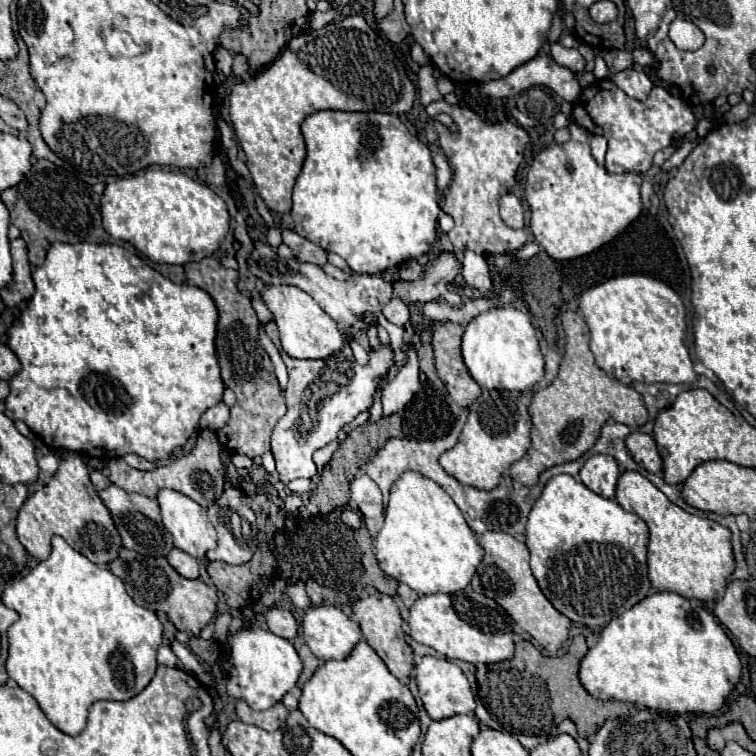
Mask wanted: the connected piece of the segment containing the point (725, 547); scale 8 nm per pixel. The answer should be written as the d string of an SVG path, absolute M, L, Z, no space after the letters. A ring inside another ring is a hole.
M624 470L616 486L616 502L638 514L650 530L648 542L648 578L656 590L676 592L684 598L714 602L724 596L726 580L734 572L730 530L708 518L698 518L672 504L648 478Z

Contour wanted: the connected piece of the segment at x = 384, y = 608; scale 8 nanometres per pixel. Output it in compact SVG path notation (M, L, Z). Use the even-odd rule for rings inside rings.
M372 594L364 600L358 600L352 604L352 612L354 612L354 618L356 622L360 624L360 630L366 638L366 642L374 648L374 652L384 660L384 664L388 666L388 670L396 676L396 678L408 678L412 674L412 648L406 644L406 638L404 638L404 632L402 632L402 618L400 618L400 612L398 612L398 606L394 604L394 600L386 594Z

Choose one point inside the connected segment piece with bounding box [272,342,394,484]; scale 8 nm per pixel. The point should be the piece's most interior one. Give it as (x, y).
(323, 396)

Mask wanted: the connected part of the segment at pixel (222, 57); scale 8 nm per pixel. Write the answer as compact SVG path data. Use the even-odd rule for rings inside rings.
M218 46L216 52L214 52L214 60L216 60L216 68L222 70L224 76L228 78L230 72L232 72L232 54L226 48Z

